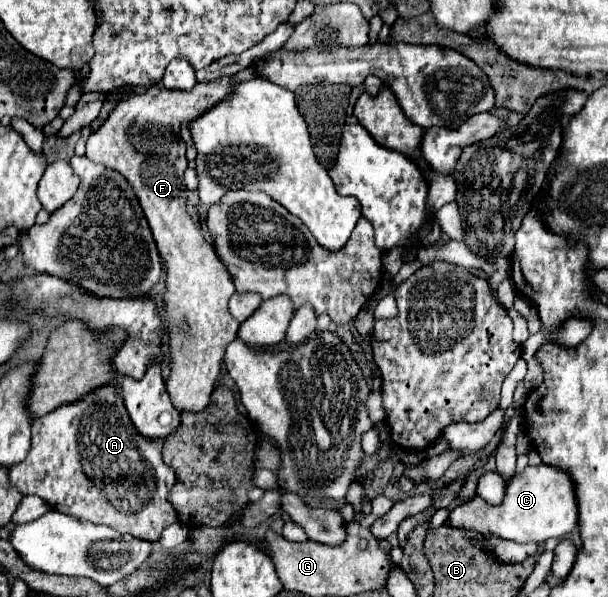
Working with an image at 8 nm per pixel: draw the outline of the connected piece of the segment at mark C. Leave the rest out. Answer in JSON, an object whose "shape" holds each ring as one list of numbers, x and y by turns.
{"shape":[[552,464,528,466,522,474,514,474,506,488,506,498,500,506,490,506,482,498,474,498,456,506,448,516,450,526,478,530,480,534,492,532,500,538,514,542,546,542,550,538,566,538,578,528,578,496,570,474]]}

